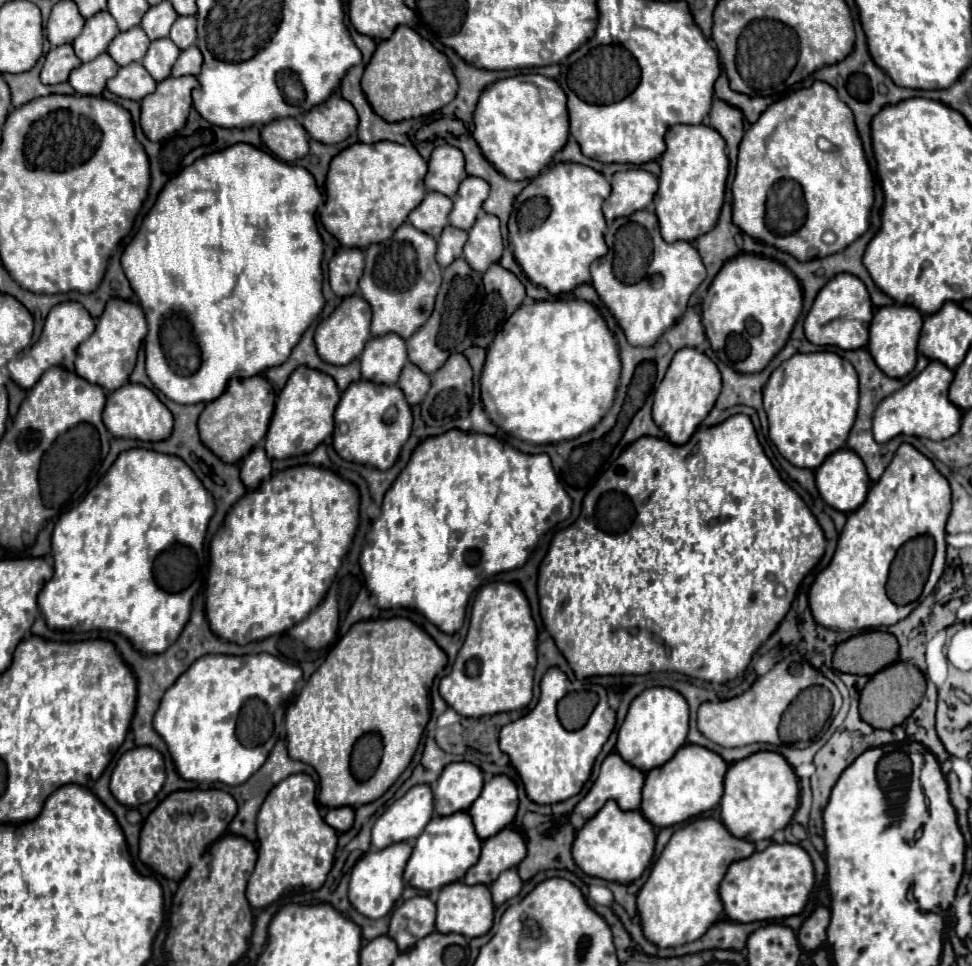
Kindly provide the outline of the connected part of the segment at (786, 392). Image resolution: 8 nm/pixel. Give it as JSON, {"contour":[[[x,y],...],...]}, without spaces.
{"contour":[[[835,352],[791,356],[771,374],[763,392],[771,440],[793,466],[809,470],[819,468],[825,456],[845,446],[855,422],[857,402],[859,384],[855,368]]]}

